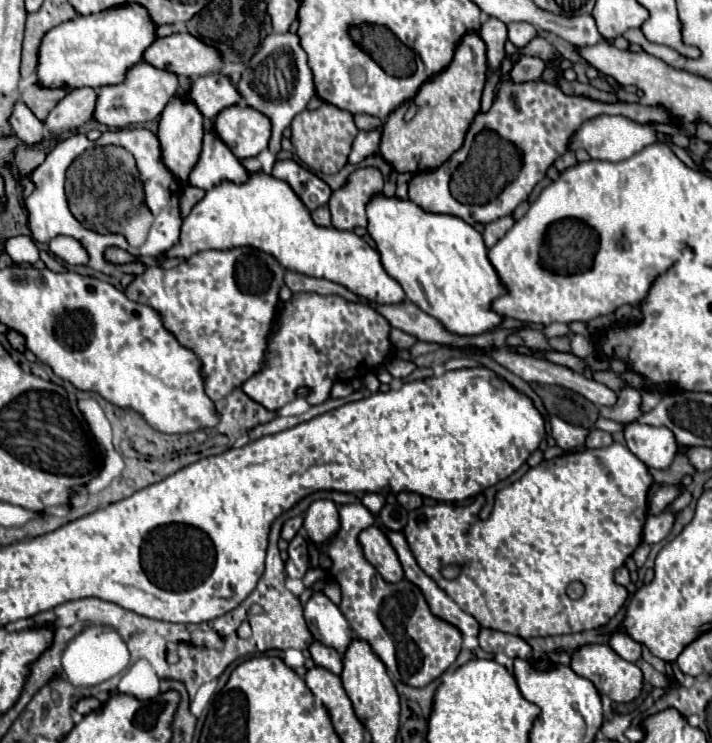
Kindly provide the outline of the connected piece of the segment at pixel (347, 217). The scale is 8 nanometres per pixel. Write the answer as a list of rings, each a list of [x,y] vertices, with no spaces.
[[[360,168],[350,178],[342,190],[332,192],[328,202],[332,214],[332,226],[336,230],[354,230],[356,226],[366,226],[366,204],[384,186],[384,178],[376,168]]]

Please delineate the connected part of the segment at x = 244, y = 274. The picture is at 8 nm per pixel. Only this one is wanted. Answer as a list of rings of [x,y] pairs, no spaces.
[[[240,246],[198,252],[170,270],[150,268],[128,284],[126,296],[162,314],[166,328],[202,358],[206,394],[222,400],[266,366],[282,286],[284,268],[274,256]]]

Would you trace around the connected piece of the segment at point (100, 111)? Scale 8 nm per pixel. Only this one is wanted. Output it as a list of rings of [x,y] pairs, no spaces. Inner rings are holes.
[[[138,62],[128,68],[124,82],[98,88],[94,118],[108,128],[126,128],[130,124],[150,122],[160,116],[170,98],[174,98],[176,88],[178,78],[174,78],[174,74],[166,74],[166,70],[154,70],[154,66],[146,66],[146,62]]]

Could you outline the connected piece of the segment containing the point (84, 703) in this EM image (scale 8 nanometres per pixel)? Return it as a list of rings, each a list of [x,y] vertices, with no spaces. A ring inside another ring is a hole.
[[[84,698],[84,700],[80,700],[80,702],[76,704],[76,712],[80,712],[80,714],[88,714],[88,712],[100,708],[100,706],[102,706],[102,704],[100,704],[98,698]]]

